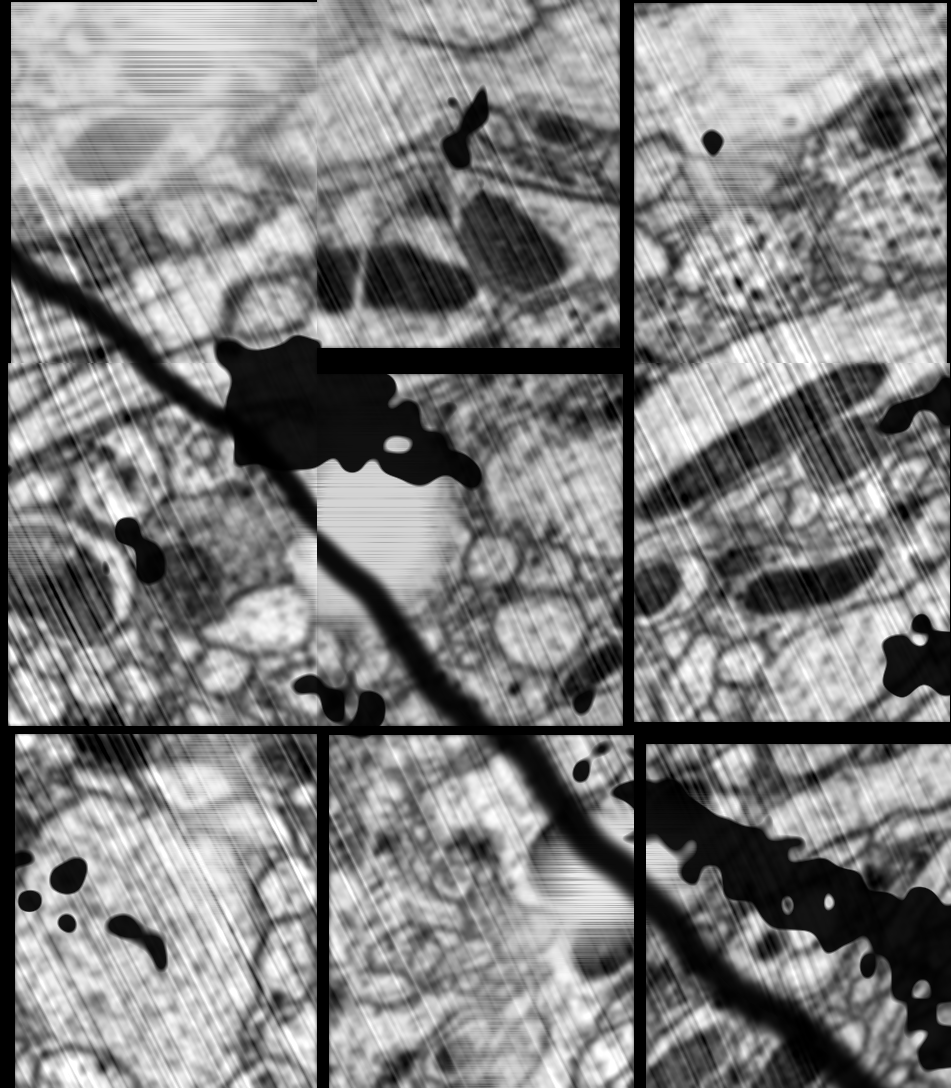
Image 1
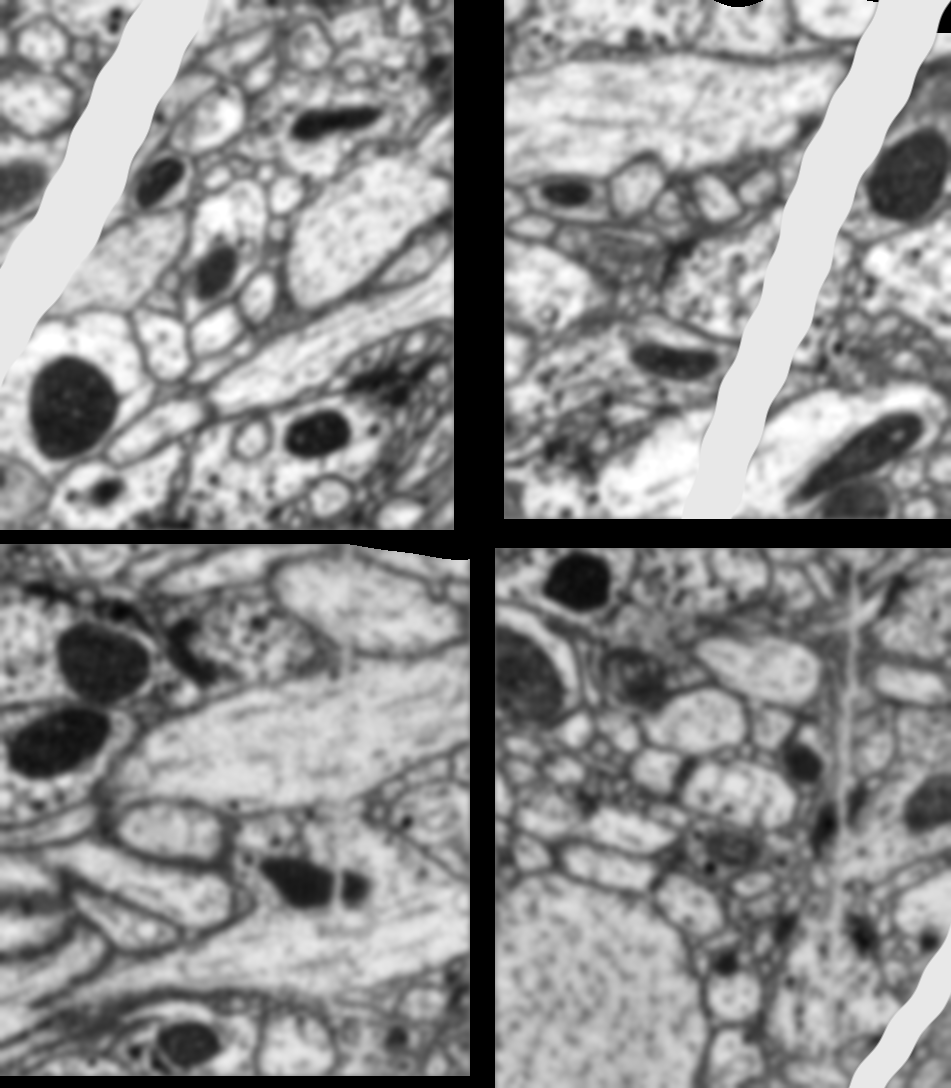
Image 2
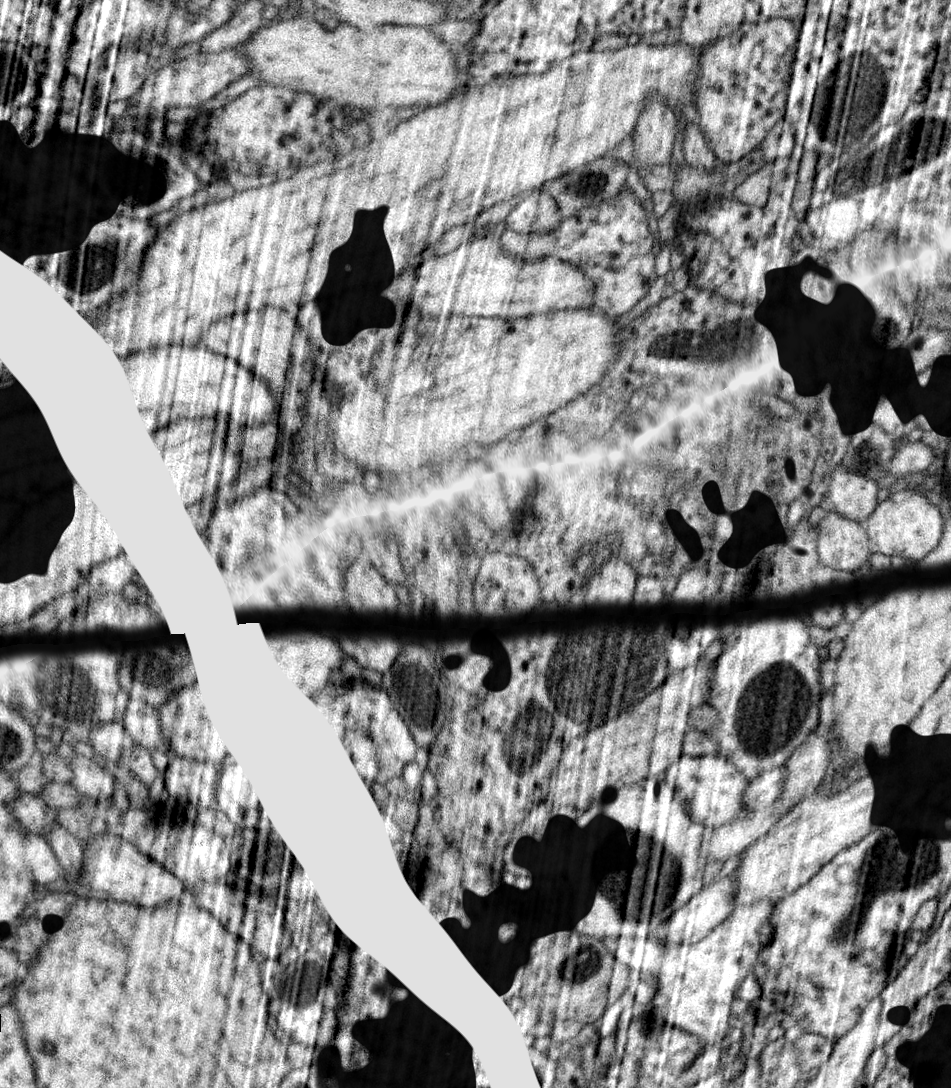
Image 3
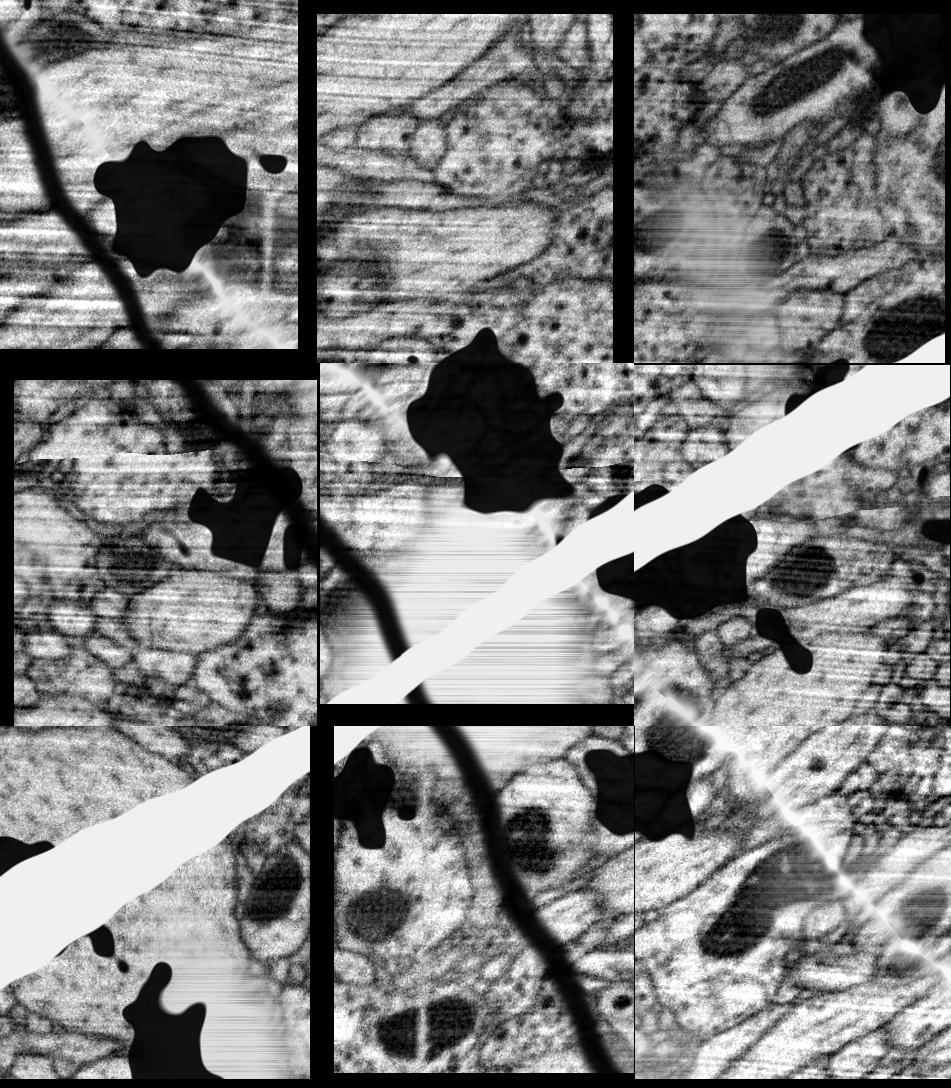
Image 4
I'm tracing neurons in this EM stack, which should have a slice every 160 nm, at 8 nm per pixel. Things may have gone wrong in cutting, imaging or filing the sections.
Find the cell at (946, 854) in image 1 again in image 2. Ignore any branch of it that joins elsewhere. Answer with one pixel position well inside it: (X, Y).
(440, 445)

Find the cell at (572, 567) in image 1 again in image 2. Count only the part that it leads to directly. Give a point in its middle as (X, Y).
(44, 43)

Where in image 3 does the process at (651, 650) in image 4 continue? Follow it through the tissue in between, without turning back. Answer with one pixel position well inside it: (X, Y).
(767, 688)

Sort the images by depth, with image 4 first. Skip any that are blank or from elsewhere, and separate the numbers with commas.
4, 3, 2, 1

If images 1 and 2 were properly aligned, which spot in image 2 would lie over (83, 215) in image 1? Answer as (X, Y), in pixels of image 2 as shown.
(34, 801)

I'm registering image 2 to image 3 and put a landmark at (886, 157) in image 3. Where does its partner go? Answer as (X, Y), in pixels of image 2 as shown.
(938, 232)

